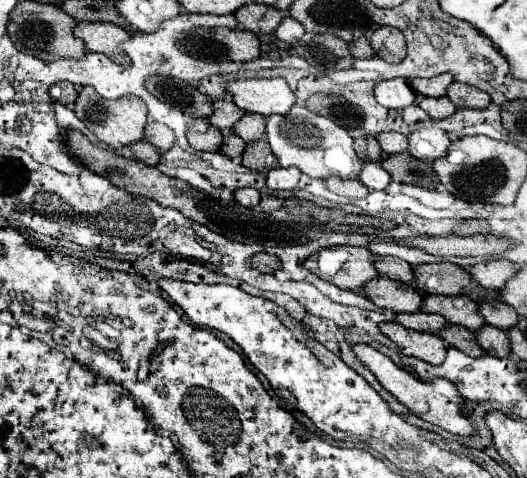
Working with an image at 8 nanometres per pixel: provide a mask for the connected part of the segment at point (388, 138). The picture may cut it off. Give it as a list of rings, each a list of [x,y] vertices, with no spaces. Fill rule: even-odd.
[[[383,132],[377,134],[377,142],[385,154],[399,154],[407,152],[407,136],[399,132]]]

